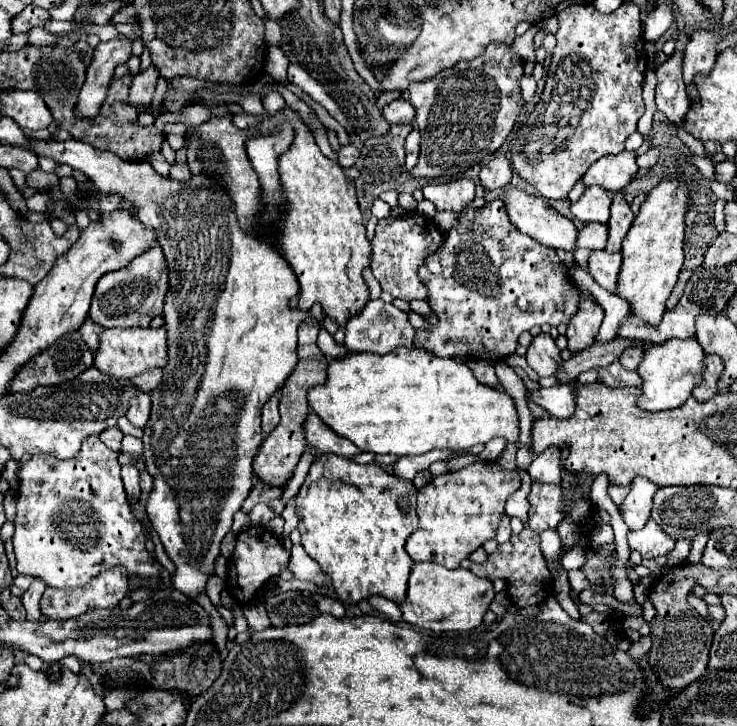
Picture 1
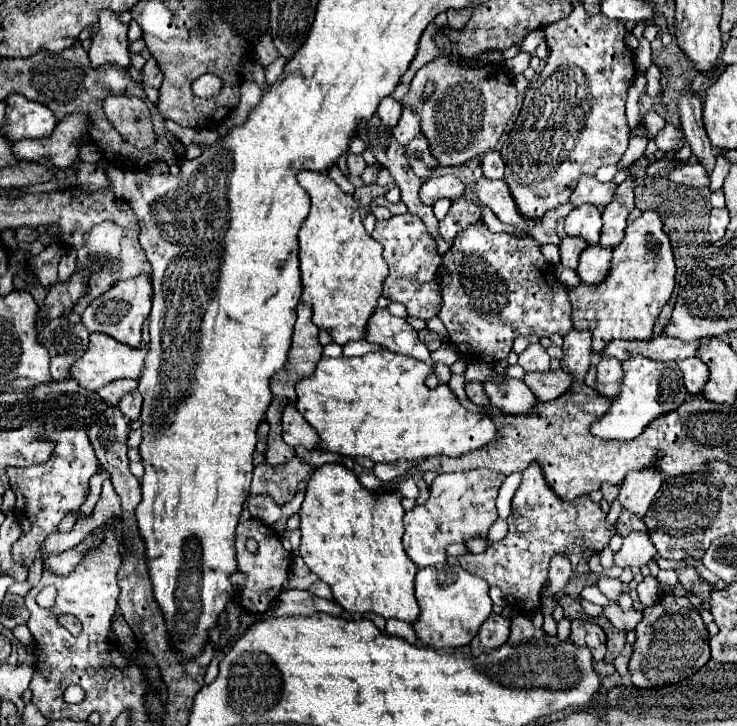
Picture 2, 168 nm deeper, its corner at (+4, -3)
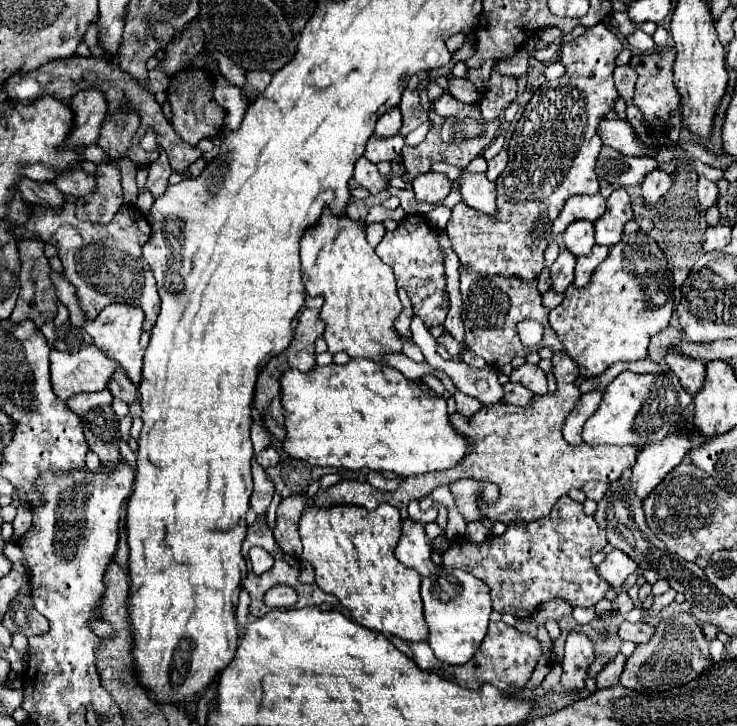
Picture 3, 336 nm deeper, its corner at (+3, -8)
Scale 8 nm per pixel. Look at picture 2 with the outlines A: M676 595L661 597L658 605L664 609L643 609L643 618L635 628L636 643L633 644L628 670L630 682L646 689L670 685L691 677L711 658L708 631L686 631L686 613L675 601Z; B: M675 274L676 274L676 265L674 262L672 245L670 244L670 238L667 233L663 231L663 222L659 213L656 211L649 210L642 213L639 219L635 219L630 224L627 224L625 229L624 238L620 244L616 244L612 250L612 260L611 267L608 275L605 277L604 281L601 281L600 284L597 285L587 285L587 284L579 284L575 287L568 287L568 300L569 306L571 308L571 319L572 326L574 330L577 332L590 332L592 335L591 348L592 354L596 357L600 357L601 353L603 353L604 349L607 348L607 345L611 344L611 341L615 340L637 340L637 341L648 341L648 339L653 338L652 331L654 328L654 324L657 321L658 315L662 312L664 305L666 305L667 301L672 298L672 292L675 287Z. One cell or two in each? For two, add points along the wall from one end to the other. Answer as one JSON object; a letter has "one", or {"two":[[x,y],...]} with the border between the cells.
{"A":"one","B":"one"}

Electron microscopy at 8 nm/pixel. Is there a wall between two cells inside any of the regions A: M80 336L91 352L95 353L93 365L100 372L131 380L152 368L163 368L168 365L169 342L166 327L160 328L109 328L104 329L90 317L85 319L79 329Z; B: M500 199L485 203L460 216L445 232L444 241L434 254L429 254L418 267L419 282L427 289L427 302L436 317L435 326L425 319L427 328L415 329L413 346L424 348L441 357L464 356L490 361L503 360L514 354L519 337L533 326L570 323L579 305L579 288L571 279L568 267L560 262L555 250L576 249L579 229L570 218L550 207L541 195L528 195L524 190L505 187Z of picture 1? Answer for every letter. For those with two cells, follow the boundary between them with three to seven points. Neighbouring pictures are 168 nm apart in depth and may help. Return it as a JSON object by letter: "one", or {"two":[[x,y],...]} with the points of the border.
{"A":{"two":[[105,329],[99,335],[99,347],[94,352]]},"B":{"two":[[500,198],[505,206],[507,216],[523,233],[554,251]]}}

